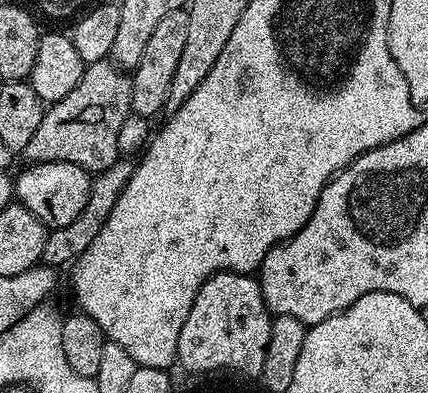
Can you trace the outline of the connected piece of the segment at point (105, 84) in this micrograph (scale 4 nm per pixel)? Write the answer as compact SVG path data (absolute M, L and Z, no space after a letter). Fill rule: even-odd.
M102 59L98 63L89 64L86 72L80 77L80 81L76 81L76 89L72 89L68 97L49 104L43 110L40 126L36 128L36 134L28 140L26 148L21 151L21 158L26 158L27 164L64 161L72 165L80 165L91 173L102 172L120 159L116 149L116 140L119 137L124 117L132 114L131 105L130 75L123 68L117 67L110 59Z

